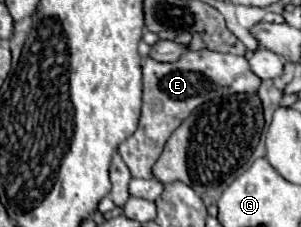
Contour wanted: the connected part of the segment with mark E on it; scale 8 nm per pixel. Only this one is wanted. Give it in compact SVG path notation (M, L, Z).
M213 50L187 52L183 60L175 64L155 64L151 58L143 58L143 112L139 126L133 136L129 136L121 146L119 154L131 170L133 178L151 178L151 166L157 162L163 152L165 142L171 132L203 102L229 96L229 94L257 94L261 78L255 76L249 68L245 56L219 54Z

